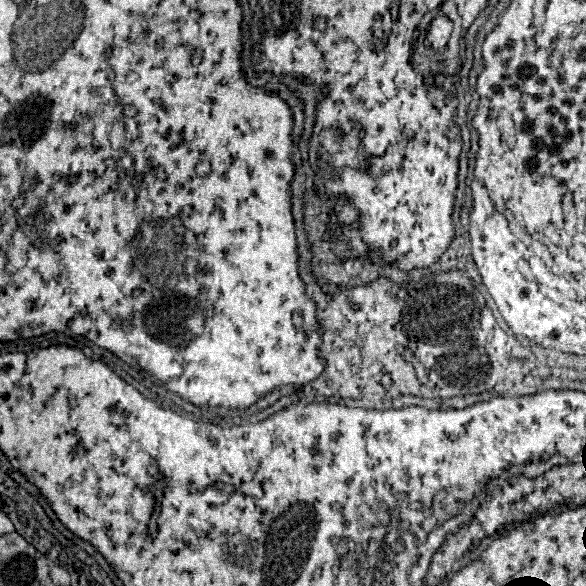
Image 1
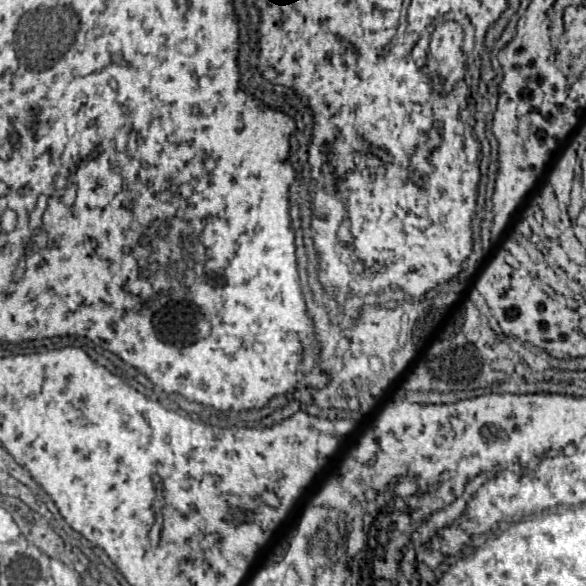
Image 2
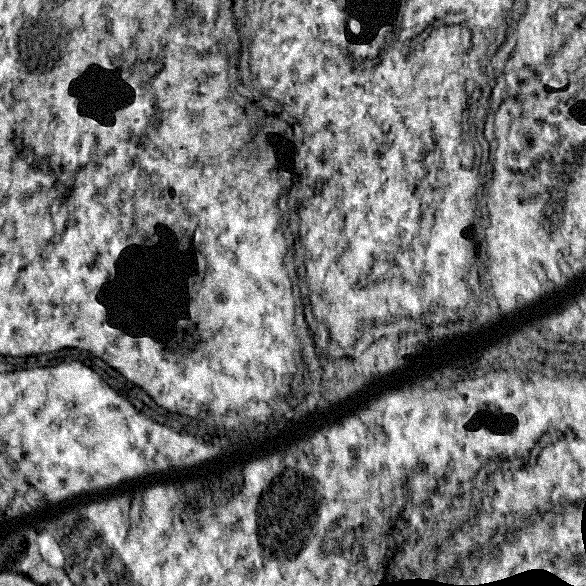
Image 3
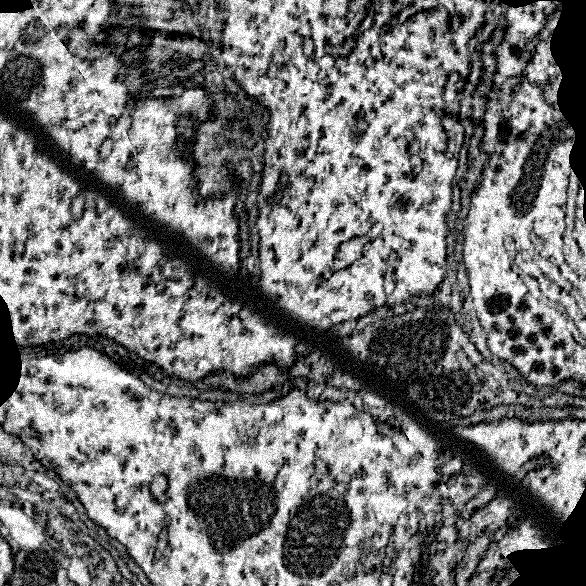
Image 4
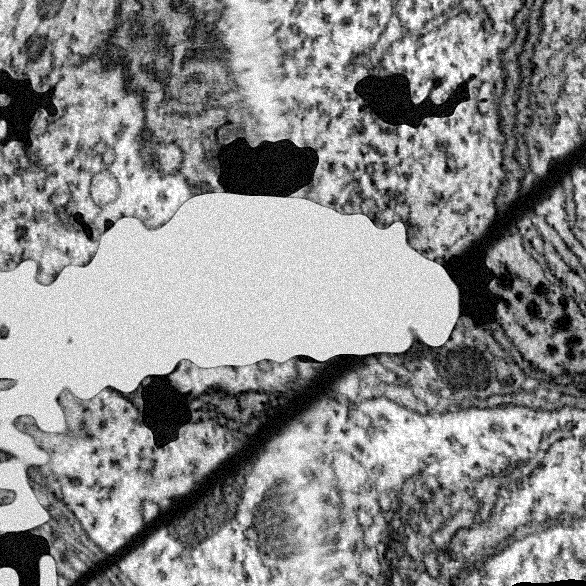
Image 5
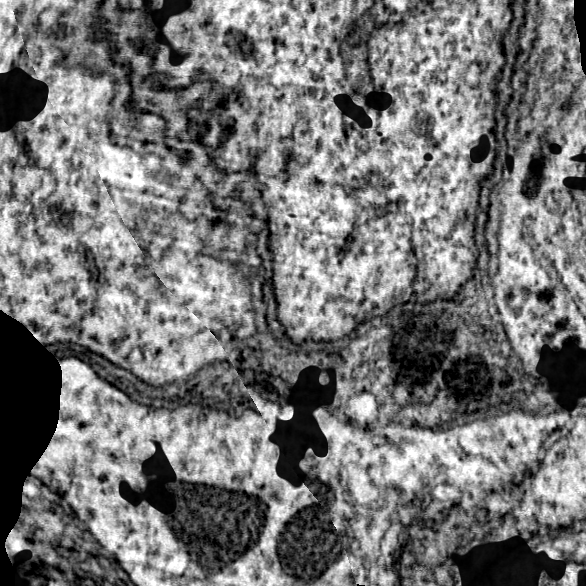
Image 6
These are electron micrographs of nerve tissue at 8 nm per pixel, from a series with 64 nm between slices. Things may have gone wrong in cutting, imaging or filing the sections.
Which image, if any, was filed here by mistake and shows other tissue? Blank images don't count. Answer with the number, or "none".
none

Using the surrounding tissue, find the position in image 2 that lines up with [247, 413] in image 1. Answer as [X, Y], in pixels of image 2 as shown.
[260, 422]

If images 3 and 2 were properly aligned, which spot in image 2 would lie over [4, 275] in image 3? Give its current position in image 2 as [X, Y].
[3, 265]

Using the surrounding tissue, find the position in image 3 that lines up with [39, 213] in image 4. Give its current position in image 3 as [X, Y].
[22, 228]

